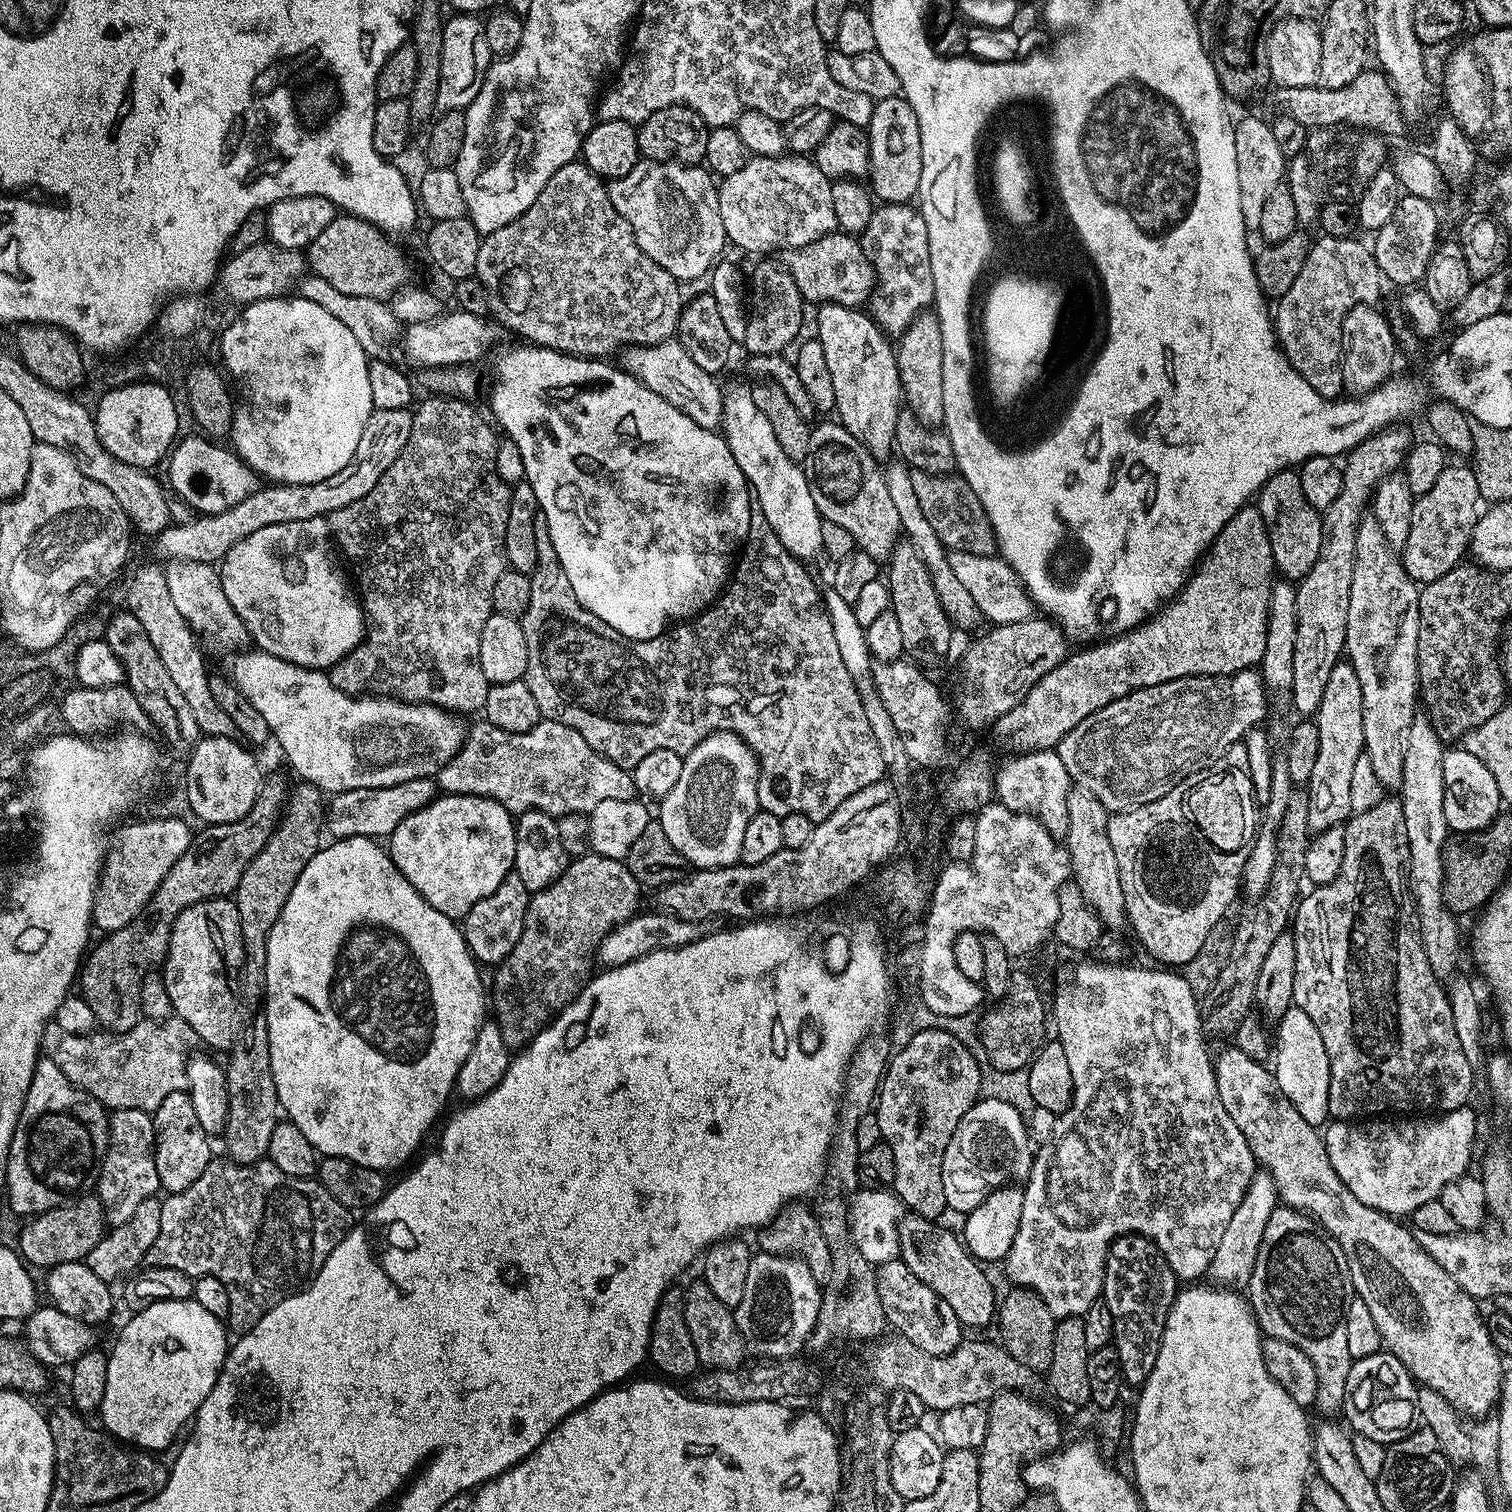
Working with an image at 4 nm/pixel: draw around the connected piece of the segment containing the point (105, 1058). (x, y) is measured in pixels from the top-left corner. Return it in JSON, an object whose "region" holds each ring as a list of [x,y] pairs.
{"region":[[[169,1018],[159,1024],[141,1019],[129,1032],[66,1033],[55,1022],[48,1025],[42,1041],[43,1055],[86,1094],[109,1110],[133,1108],[152,1114],[170,1094],[188,1087],[185,1063],[190,1055],[188,1024]]]}

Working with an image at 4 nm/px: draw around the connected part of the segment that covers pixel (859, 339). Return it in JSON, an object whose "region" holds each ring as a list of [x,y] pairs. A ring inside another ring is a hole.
{"region":[[[823,303],[815,309],[815,339],[822,342],[830,379],[834,381],[835,415],[838,423],[854,436],[877,461],[893,455],[895,427],[902,409],[898,362],[893,341],[876,325],[867,311],[844,305]]]}

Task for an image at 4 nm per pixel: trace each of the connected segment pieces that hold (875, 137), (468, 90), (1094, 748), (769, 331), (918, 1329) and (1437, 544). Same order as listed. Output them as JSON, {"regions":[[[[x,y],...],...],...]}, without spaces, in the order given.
{"regions":[[[[901,95],[877,101],[866,131],[871,150],[869,181],[873,195],[883,203],[902,204],[913,201],[918,195],[922,176],[921,131],[917,114],[908,100]]],[[[452,14],[443,21],[441,78],[438,81],[436,108],[440,112],[459,112],[466,110],[486,78],[488,68],[493,62],[490,46],[486,46],[484,20],[476,14]]],[[[1257,669],[1238,671],[1234,675],[1171,679],[1158,686],[1132,691],[1126,698],[1115,699],[1094,711],[1061,738],[1056,751],[1077,787],[1094,794],[1110,814],[1127,812],[1138,805],[1157,801],[1186,777],[1211,768],[1249,729],[1264,722],[1268,700],[1267,688]]],[[[764,258],[760,265],[750,272],[750,283],[746,292],[746,338],[742,342],[742,348],[746,353],[756,355],[774,355],[783,353],[784,347],[795,341],[801,335],[800,327],[804,324],[804,308],[806,301],[794,278],[788,273],[783,263],[771,264],[771,259]]],[[[897,1258],[879,1265],[876,1268],[876,1281],[885,1321],[918,1349],[942,1357],[963,1343],[964,1327],[954,1310],[950,1310],[943,1298],[926,1286],[926,1282],[914,1278],[910,1266],[906,1266],[903,1260]]],[[[1454,462],[1442,470],[1430,490],[1415,497],[1410,534],[1402,549],[1404,569],[1411,580],[1420,586],[1429,584],[1454,570],[1465,559],[1481,504],[1475,471]]]]}

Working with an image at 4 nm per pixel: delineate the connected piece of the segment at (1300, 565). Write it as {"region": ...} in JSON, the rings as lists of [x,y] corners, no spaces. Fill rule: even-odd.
{"region":[[[1285,470],[1271,476],[1258,493],[1258,507],[1262,522],[1266,522],[1275,571],[1289,582],[1304,580],[1314,567],[1314,562],[1318,562],[1318,554],[1322,550],[1324,521],[1321,513],[1310,506],[1310,502],[1306,502],[1299,471]]]}

